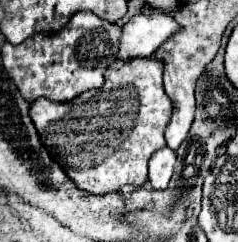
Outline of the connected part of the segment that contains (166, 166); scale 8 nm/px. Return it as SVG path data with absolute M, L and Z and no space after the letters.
M162 147L162 151L156 151L150 159L150 185L154 189L166 189L170 183L170 177L174 173L174 161L176 153L168 147Z

